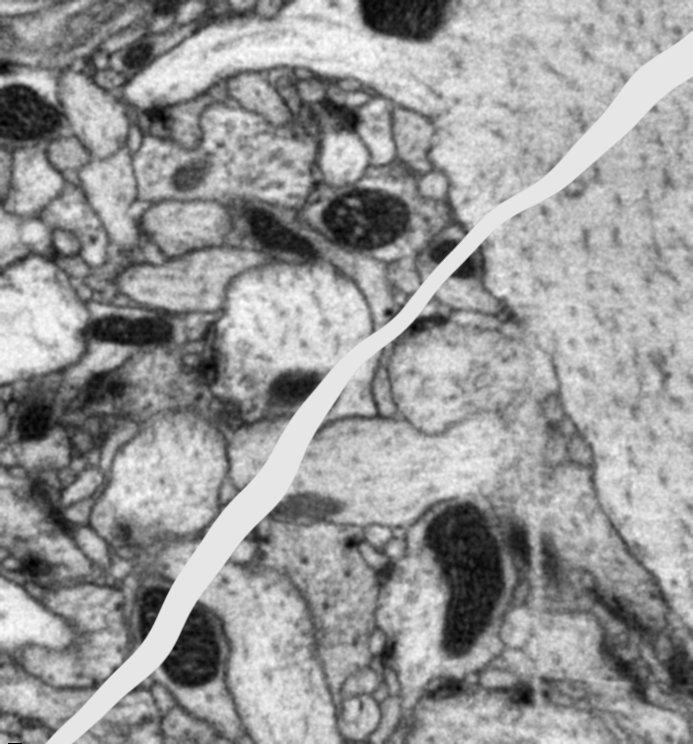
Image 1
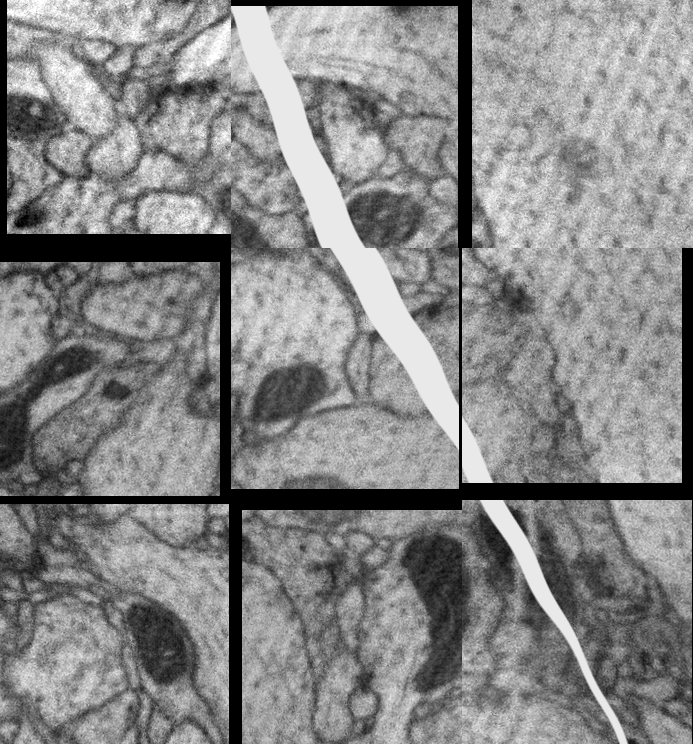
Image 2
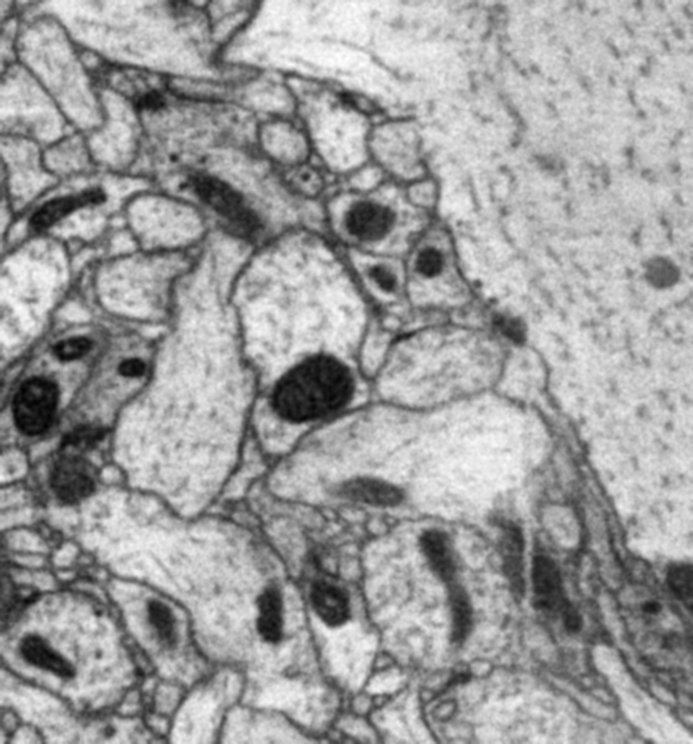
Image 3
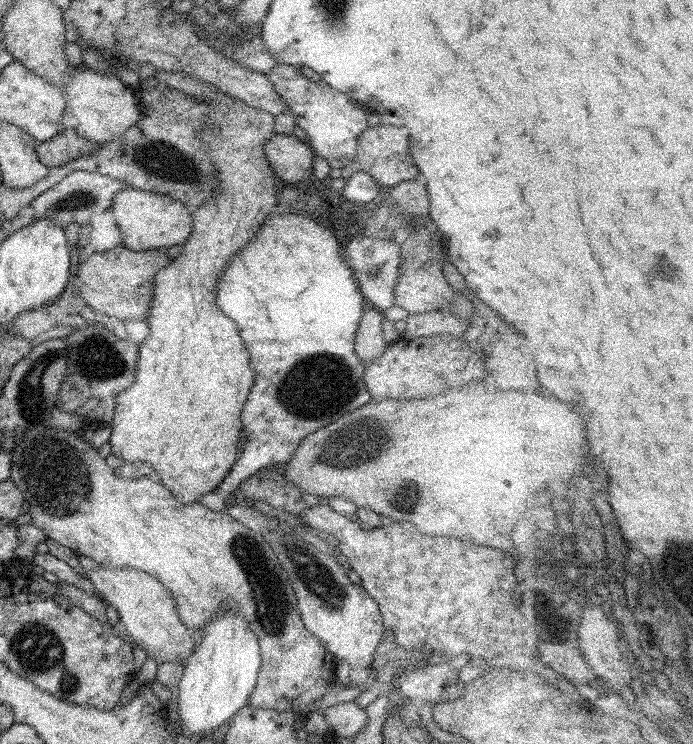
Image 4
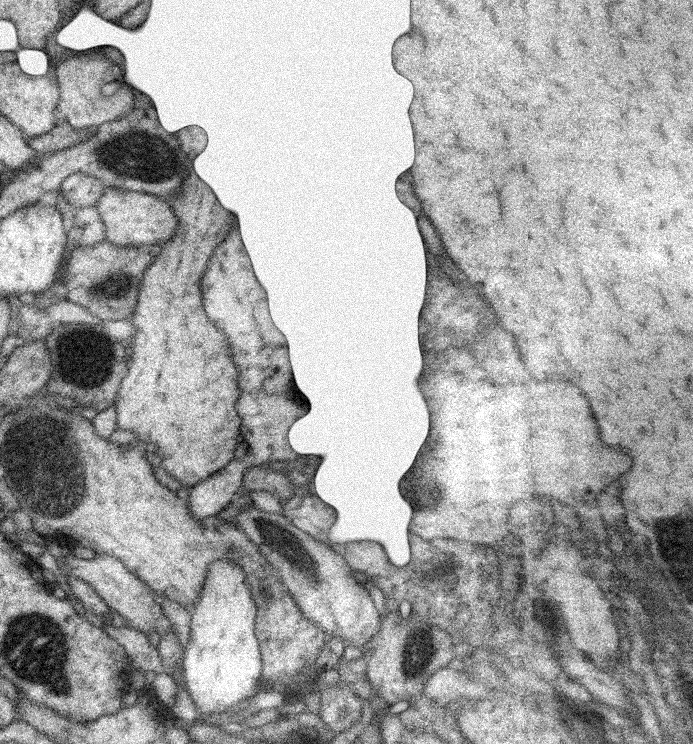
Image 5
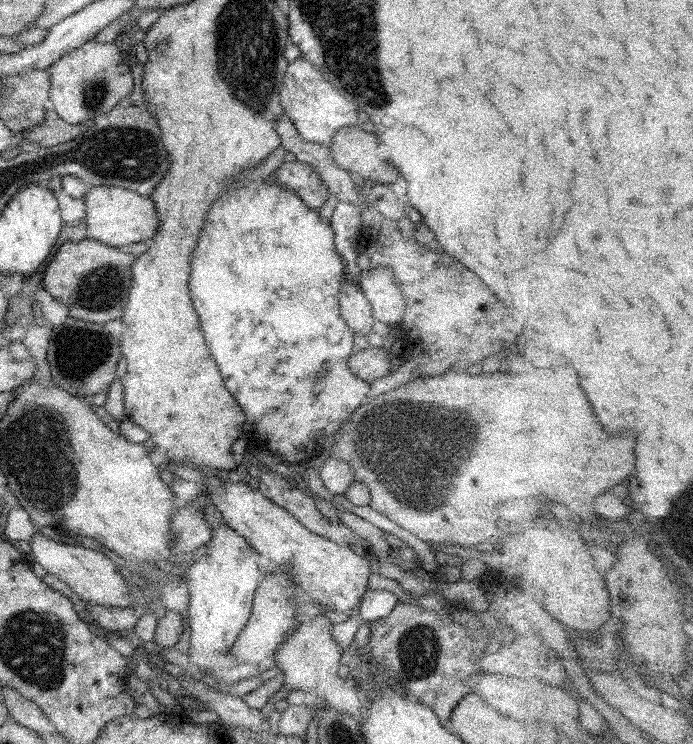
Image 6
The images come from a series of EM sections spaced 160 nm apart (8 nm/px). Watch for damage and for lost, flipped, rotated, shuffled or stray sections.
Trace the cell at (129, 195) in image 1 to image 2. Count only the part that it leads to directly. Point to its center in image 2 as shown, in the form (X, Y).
(114, 157)

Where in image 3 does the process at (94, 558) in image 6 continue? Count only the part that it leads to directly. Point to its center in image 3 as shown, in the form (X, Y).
(161, 628)

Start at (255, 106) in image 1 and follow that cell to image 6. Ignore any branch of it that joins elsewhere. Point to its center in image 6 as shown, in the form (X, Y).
(300, 178)

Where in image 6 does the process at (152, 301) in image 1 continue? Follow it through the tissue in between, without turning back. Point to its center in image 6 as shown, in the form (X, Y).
(94, 280)

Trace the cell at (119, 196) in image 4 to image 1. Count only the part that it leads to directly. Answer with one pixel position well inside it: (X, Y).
(177, 227)

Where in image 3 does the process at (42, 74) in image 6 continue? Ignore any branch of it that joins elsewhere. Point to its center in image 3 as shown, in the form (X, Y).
(17, 104)

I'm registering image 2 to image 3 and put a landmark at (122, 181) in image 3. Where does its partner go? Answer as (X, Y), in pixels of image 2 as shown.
(117, 172)

